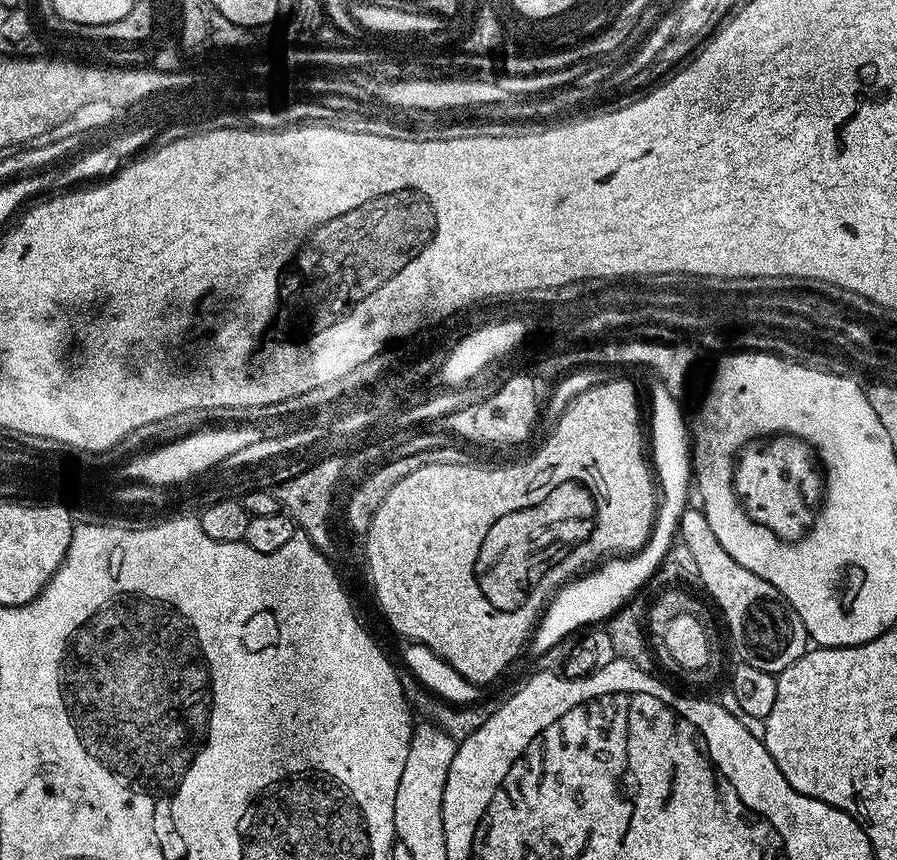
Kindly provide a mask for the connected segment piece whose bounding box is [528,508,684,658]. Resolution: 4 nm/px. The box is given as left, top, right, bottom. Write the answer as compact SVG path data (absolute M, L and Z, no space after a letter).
M676 508L678 516L672 516L672 520L664 520L664 524L659 524L654 520L652 533L639 551L629 556L613 557L600 567L589 571L582 577L576 577L560 588L549 601L548 607L541 613L541 618L529 639L529 653L532 652L536 658L543 657L572 632L607 621L617 609L633 599L639 593L637 591L663 562L668 550L671 551L670 544L672 540L675 541L679 531L680 516L683 513L683 510Z

